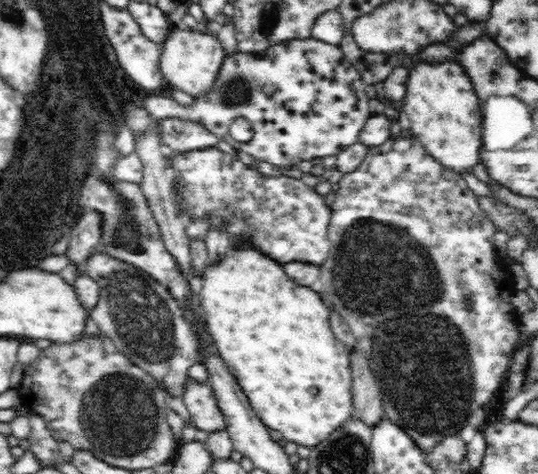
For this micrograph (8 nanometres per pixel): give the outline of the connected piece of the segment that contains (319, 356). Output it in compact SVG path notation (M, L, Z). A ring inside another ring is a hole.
M245 248L245 250L231 250L223 262L209 265L196 285L198 288L197 296L200 300L204 320L208 326L208 332L214 340L218 351L221 353L223 360L227 363L229 370L234 376L237 376L237 380L239 380L241 388L245 390L245 394L247 394L251 406L256 410L256 413L266 427L278 430L282 438L288 440L288 442L295 442L295 444L299 446L314 447L320 442L323 442L326 438L329 438L333 430L337 430L339 426L343 426L343 424L351 418L353 402L351 402L351 372L349 372L349 354L347 354L347 346L345 346L346 343L339 337L335 338L333 332L329 330L330 326L327 316L329 316L330 310L327 310L327 306L319 300L319 294L317 294L317 292L313 292L311 288L293 284L293 282L283 274L282 267L279 266L277 262L273 262L273 260L267 258L267 256L263 256L261 252L253 252L251 248ZM311 388L319 388L319 398L309 394Z

